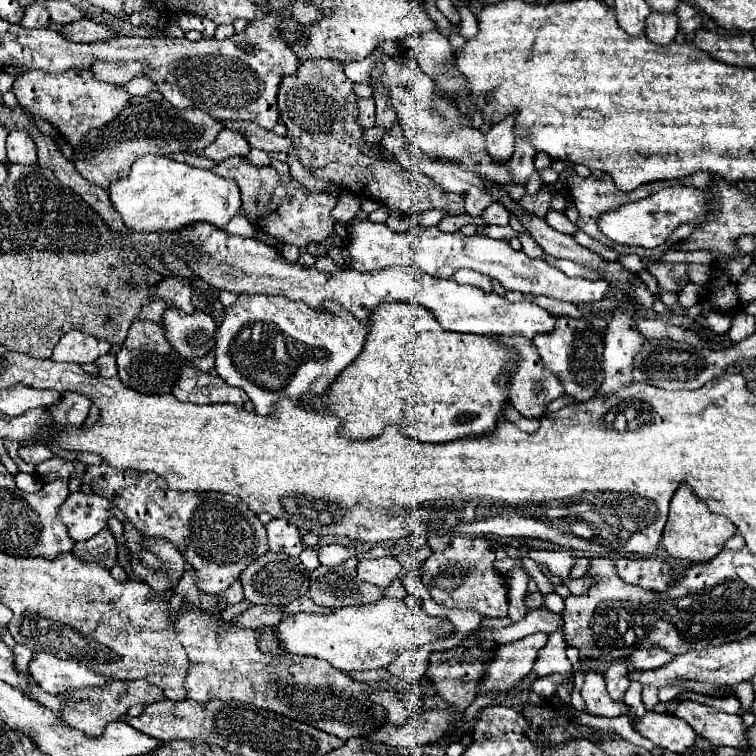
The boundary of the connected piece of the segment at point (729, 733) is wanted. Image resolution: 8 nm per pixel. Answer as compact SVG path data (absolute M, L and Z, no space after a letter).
M686 694L674 696L672 702L678 704L674 716L688 722L698 736L710 740L714 746L746 746L746 726L742 724L742 716L700 704Z

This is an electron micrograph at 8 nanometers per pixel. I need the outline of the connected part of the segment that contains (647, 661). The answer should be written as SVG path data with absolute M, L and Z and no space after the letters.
M650 648L650 650L634 650L634 654L630 654L630 664L636 670L654 670L666 662L670 662L674 658L674 654L660 650L660 648Z

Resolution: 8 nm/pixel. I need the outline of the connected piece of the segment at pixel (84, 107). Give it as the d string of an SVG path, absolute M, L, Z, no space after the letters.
M28 70L14 80L12 92L22 108L50 122L72 146L80 144L90 128L102 128L112 122L120 110L128 108L128 94L116 86L98 82L90 70L66 70L62 74L44 74L40 70Z

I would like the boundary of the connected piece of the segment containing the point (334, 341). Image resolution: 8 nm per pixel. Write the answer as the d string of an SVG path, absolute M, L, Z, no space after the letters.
M240 294L236 304L226 308L224 320L216 330L216 372L228 386L242 388L254 402L258 414L270 414L280 398L308 400L308 394L324 394L336 376L354 362L362 352L366 340L366 326L362 326L350 312L334 302L334 312L316 310L302 302L290 302L282 296Z

